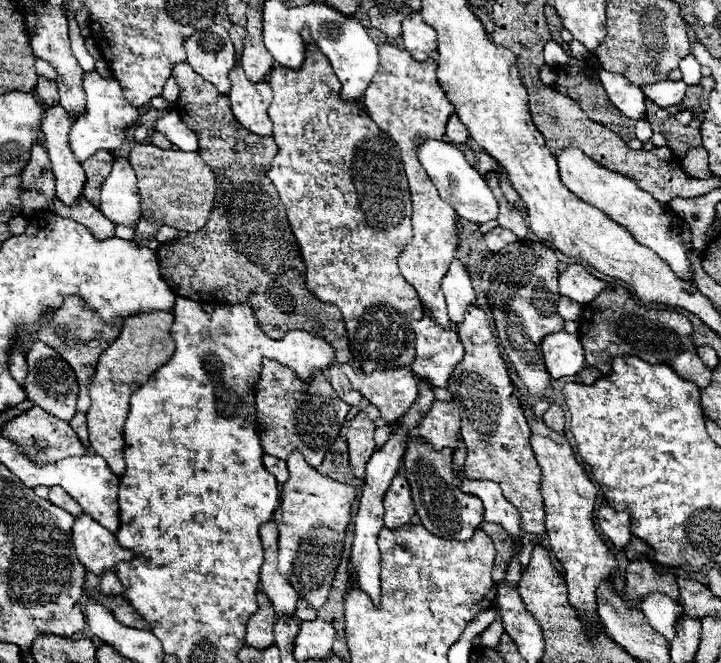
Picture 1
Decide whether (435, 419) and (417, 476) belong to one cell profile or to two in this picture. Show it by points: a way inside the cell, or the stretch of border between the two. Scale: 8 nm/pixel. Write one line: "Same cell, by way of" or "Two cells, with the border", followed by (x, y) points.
Two cells, with the border (409, 439), (424, 437), (428, 442), (430, 442), (430, 444), (434, 448), (437, 448), (438, 450), (448, 447), (455, 451)

